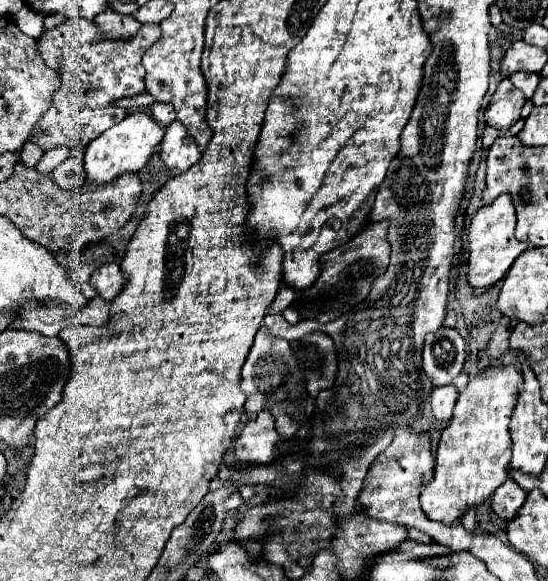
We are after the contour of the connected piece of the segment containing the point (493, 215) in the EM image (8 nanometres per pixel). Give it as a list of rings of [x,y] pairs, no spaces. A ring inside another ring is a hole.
[[[503,194],[497,200],[493,200],[489,206],[483,206],[477,210],[477,214],[471,220],[469,234],[467,234],[469,236],[467,242],[471,242],[469,284],[473,288],[485,292],[491,284],[501,280],[507,274],[507,270],[511,268],[511,264],[515,262],[515,258],[529,248],[527,242],[521,242],[515,238],[513,230],[515,230],[515,210],[513,210],[513,202],[511,202],[509,194]]]

